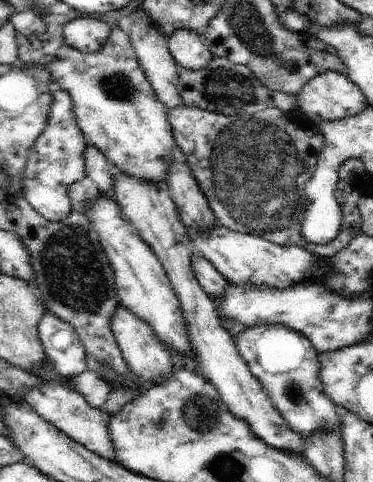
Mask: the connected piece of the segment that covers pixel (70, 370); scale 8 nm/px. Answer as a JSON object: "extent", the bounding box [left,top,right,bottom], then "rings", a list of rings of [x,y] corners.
{"extent":[38,311,89,379],"rings":[[[46,311],[39,322],[38,335],[41,343],[44,345],[46,361],[53,365],[53,373],[49,373],[51,377],[61,377],[62,379],[74,378],[89,367],[85,346],[82,344],[75,328],[68,322]]]}

